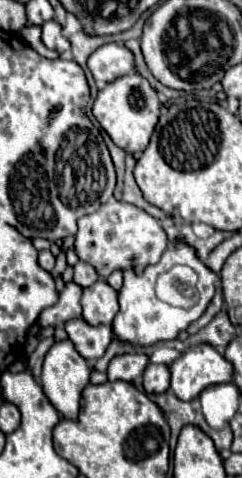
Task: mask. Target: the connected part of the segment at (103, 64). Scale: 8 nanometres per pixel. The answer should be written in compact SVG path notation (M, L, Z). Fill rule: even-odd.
M110 42L88 58L88 68L96 82L112 82L134 72L134 54L122 42Z

